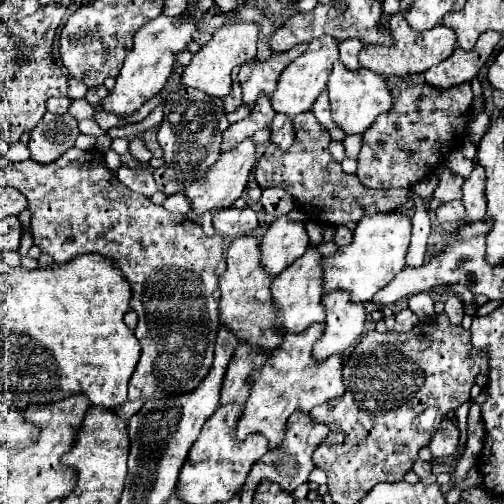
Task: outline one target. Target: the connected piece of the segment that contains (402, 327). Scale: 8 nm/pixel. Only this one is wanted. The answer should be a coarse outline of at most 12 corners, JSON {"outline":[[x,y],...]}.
{"outline":[[404,308],[396,314],[396,332],[408,332],[418,324],[418,316]]}

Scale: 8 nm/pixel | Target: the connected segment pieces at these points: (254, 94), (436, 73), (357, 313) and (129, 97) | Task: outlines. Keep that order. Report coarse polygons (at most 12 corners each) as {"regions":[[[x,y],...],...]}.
{"regions":[[[306,44],[274,52],[266,62],[242,66],[244,104],[272,96],[276,80]],[[484,32],[470,52],[424,72],[426,82],[446,90],[478,76],[500,38]],[[348,292],[322,296],[326,322],[312,358],[344,354],[364,332],[366,308]],[[158,16],[136,34],[116,86],[102,100],[116,116],[164,88],[196,16]]]}

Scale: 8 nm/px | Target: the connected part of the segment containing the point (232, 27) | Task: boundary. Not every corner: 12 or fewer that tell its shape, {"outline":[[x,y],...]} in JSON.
{"outline":[[254,22],[224,24],[182,68],[182,84],[226,98],[256,56]]}

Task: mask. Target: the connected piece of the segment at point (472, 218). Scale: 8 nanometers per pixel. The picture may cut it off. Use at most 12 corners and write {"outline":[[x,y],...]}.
{"outline":[[476,164],[462,184],[466,218],[484,218],[484,168]]}

